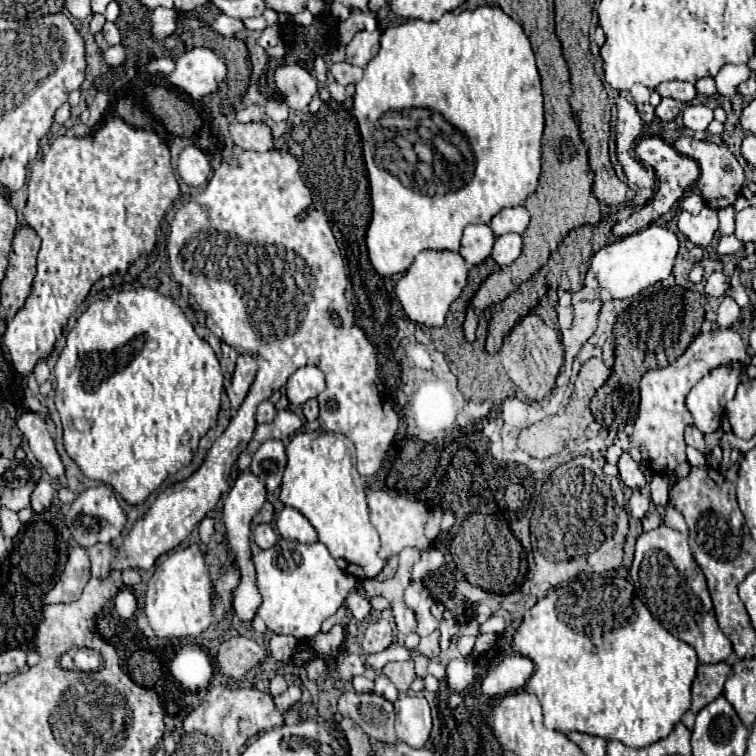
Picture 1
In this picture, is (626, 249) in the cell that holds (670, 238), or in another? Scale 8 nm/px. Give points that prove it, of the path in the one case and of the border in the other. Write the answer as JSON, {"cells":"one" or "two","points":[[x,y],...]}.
{"cells":"one","points":[[655,250]]}

